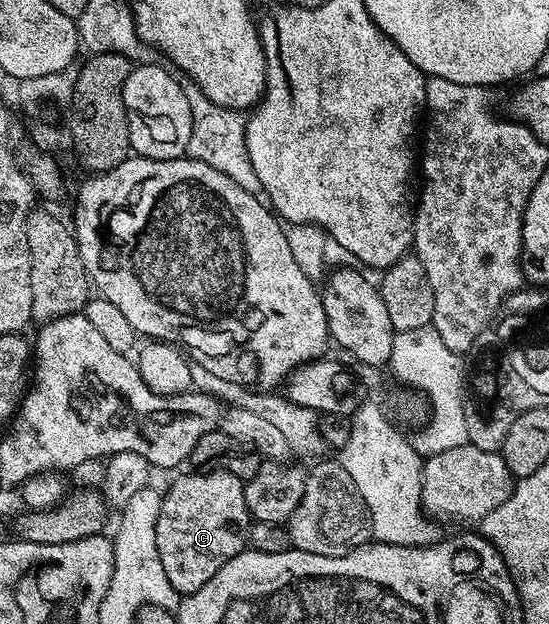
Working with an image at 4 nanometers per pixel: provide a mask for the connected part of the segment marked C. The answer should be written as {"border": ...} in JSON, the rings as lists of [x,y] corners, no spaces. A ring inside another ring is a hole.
{"border":[[[215,470],[209,474],[203,472],[187,472],[181,478],[176,478],[163,491],[156,525],[156,543],[158,544],[158,560],[162,560],[162,569],[176,590],[183,596],[198,592],[206,580],[222,568],[234,556],[238,556],[248,546],[248,527],[250,515],[246,508],[244,495],[245,479],[234,476],[230,472]]]}

